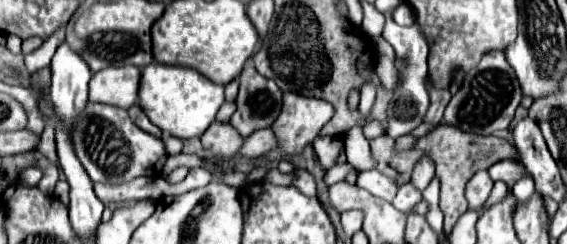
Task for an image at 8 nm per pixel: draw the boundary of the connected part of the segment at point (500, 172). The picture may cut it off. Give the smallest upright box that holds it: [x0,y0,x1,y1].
[488,160,524,186]

